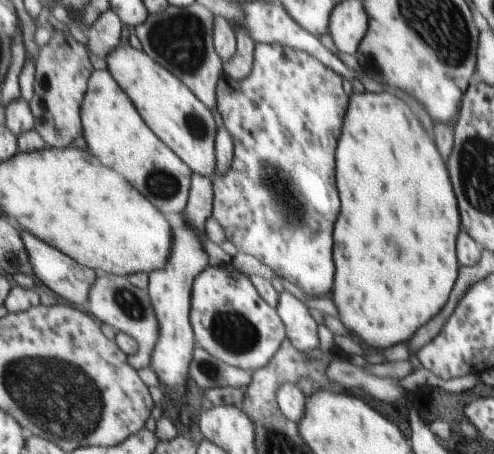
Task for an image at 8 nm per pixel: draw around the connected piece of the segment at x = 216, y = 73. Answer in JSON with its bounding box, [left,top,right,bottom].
[135,4,223,110]

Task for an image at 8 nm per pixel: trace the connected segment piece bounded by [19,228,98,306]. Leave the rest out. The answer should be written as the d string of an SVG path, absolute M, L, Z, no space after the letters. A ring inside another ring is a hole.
M20 228L20 238L28 256L28 262L32 266L33 274L40 279L52 292L68 300L74 306L86 305L86 300L90 298L90 286L94 286L94 280L98 278L92 268L83 266L68 256L64 252L58 252L50 244L40 238L36 238L32 232Z

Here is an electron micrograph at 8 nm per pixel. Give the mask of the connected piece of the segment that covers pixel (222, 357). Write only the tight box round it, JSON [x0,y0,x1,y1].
[190,266,286,372]

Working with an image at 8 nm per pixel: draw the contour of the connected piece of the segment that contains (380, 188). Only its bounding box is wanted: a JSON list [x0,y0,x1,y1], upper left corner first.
[332,91,461,351]

